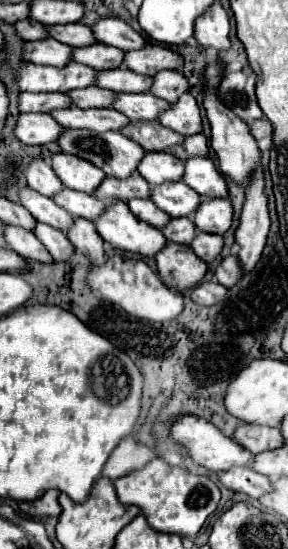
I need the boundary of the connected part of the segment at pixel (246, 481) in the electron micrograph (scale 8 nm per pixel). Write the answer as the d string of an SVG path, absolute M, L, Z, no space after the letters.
M236 466L228 472L220 472L220 482L234 492L248 494L254 500L260 500L262 494L270 494L272 490L272 482L266 476L242 466Z

